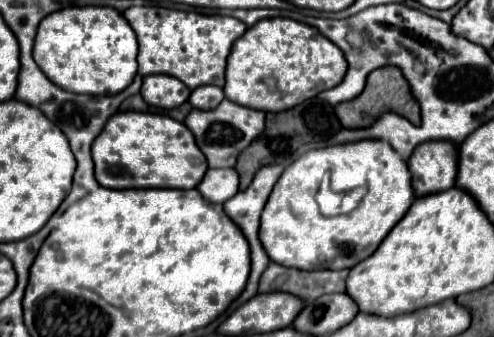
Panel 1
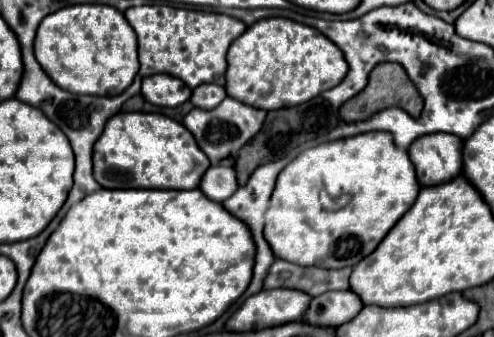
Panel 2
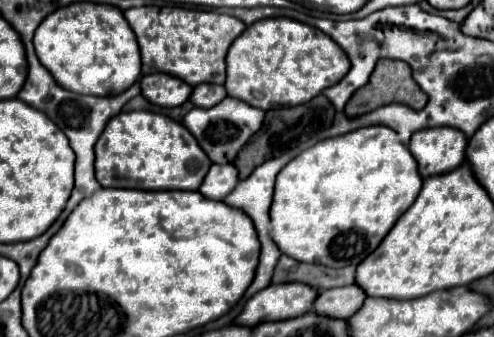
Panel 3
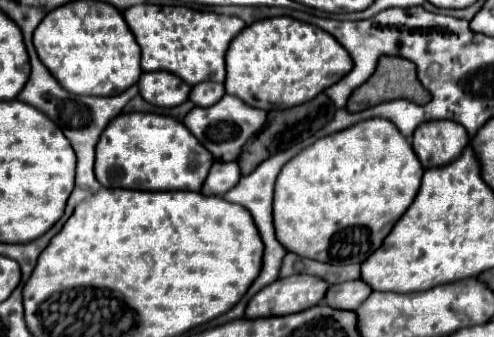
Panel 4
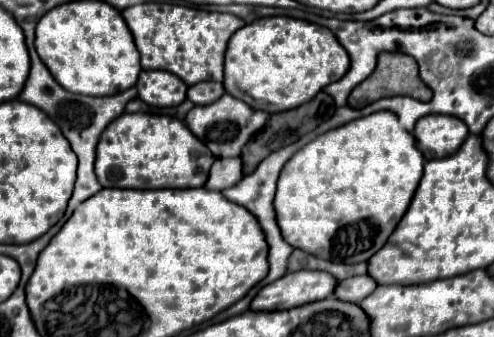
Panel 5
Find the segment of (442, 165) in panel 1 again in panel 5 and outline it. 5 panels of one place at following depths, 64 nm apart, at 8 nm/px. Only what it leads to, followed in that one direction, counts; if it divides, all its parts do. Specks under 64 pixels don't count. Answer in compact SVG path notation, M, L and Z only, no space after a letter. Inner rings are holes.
M426 116L416 122L414 138L424 160L446 158L464 144L468 128L454 116Z

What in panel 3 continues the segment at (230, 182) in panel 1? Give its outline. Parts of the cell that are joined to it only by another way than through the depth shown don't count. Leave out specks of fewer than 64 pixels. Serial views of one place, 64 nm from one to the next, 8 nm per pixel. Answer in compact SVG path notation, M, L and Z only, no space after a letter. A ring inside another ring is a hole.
M212 164L202 186L200 186L200 192L206 196L206 198L212 198L212 200L224 200L238 184L238 170L234 164Z

